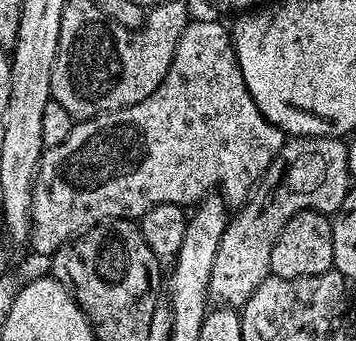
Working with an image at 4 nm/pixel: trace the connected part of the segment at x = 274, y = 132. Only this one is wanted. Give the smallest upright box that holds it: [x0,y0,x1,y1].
[29,20,285,255]

